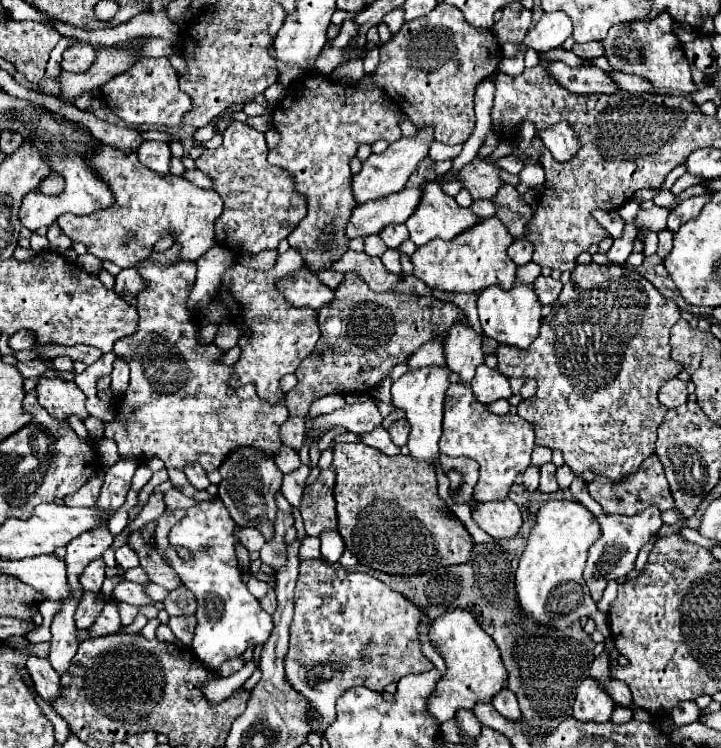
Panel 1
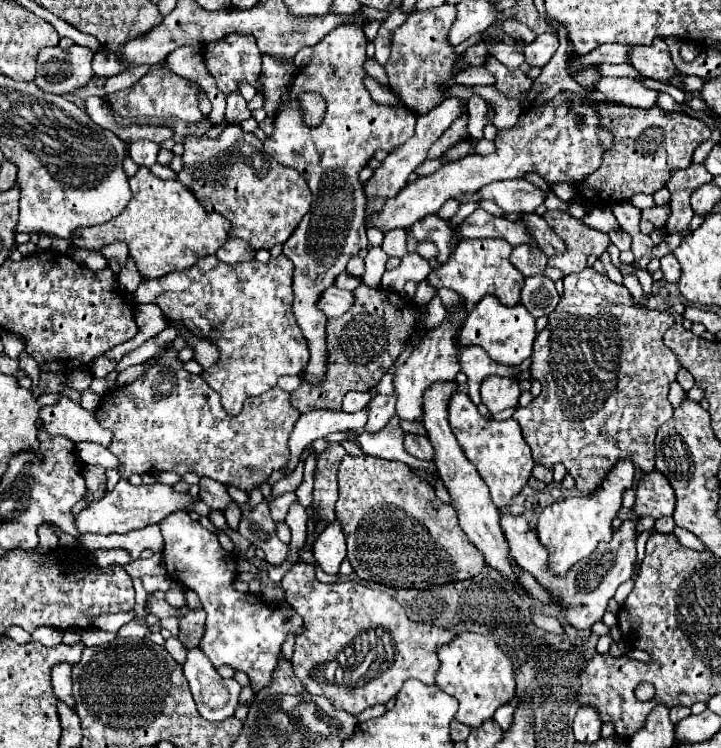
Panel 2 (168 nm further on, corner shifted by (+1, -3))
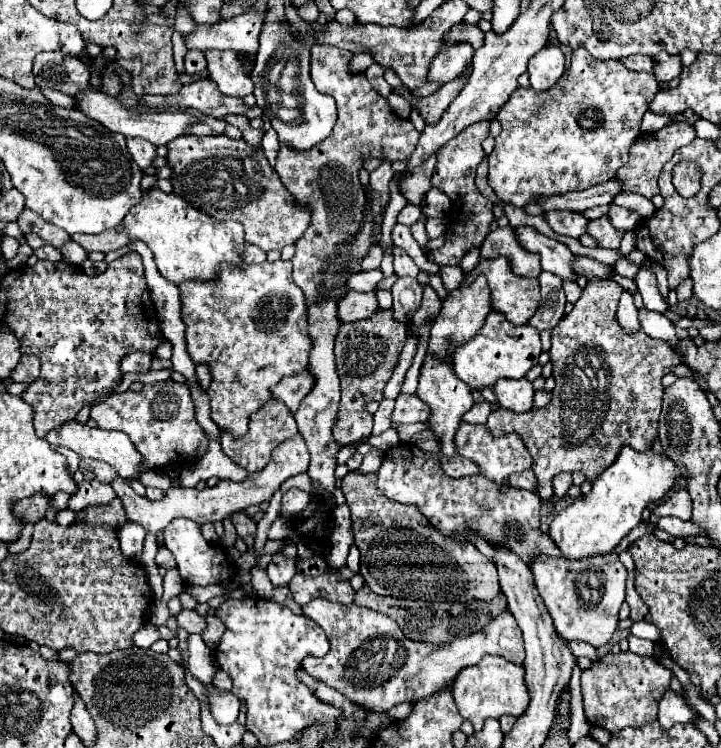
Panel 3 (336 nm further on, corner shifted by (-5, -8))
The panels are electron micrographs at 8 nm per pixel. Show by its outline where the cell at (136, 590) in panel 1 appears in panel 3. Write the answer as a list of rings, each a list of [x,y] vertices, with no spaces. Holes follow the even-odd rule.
[[[181,610],[177,616],[175,616],[179,628],[185,628],[189,634],[193,632],[201,632],[205,628],[205,618],[199,616],[195,610]]]

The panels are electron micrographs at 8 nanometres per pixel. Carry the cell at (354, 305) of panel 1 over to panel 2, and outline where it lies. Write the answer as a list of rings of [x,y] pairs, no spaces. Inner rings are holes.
[[[361,283],[355,289],[353,307],[345,315],[327,321],[329,359],[325,383],[319,387],[301,383],[301,387],[291,393],[293,407],[301,413],[311,409],[341,411],[341,401],[347,391],[373,389],[407,345],[415,325],[415,309],[417,305],[411,299],[403,299],[395,291],[371,289]]]

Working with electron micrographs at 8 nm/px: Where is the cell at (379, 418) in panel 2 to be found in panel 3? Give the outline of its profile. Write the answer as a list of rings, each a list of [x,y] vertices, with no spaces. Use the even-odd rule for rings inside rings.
[[[399,394],[395,400],[395,410],[391,414],[393,424],[411,424],[411,422],[427,422],[429,406],[421,402],[415,394]]]

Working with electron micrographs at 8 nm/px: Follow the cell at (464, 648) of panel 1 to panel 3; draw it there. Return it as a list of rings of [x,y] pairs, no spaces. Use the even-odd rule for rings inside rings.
[[[491,654],[483,656],[479,664],[463,668],[451,680],[451,692],[455,696],[461,716],[473,724],[475,732],[483,728],[483,722],[487,718],[501,718],[505,714],[521,716],[529,706],[527,686],[523,684],[523,666],[509,664],[499,656],[491,656]]]

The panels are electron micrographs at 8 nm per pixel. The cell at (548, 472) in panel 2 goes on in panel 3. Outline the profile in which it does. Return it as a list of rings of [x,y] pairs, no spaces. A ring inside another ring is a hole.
[[[561,472],[561,474],[557,474],[557,476],[553,478],[553,490],[555,490],[555,496],[557,496],[557,498],[563,498],[563,496],[567,494],[569,486],[571,486],[571,474]]]

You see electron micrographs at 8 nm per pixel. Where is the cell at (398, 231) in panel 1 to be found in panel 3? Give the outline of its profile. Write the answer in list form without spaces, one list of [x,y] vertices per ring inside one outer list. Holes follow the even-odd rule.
[[[395,246],[393,248],[393,254],[395,254],[395,262],[393,262],[393,266],[395,266],[395,274],[397,276],[417,276],[421,270],[415,266],[415,262],[413,262],[413,258],[403,250],[403,248],[399,248],[399,246]]]

